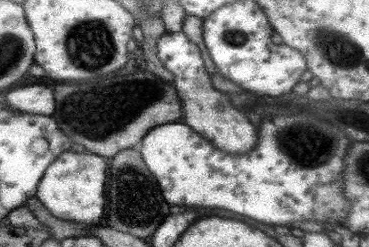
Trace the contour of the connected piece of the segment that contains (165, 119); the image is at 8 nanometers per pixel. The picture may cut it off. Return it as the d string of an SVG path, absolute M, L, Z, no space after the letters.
M110 72L110 76L102 76L102 82L94 76L94 80L82 80L82 84L58 84L54 94L54 120L60 130L70 136L72 142L82 144L86 150L102 157L112 158L120 150L138 147L150 130L162 124L184 122L180 97L174 85L161 78L158 80L150 72L126 76L122 76L122 72Z

